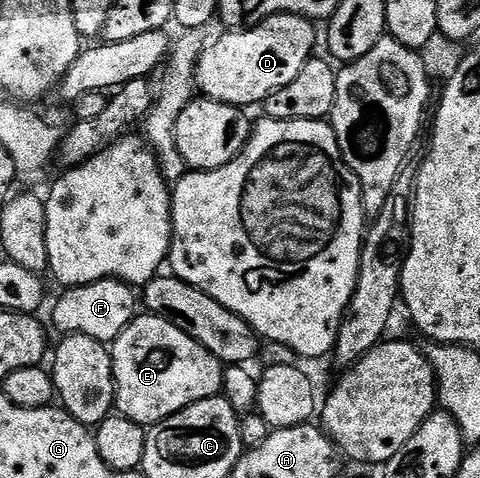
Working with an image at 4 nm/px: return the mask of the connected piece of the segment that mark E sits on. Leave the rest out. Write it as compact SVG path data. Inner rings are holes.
M137 315L110 351L116 379L115 411L135 424L157 424L202 398L221 395L225 365L178 326L157 316Z

